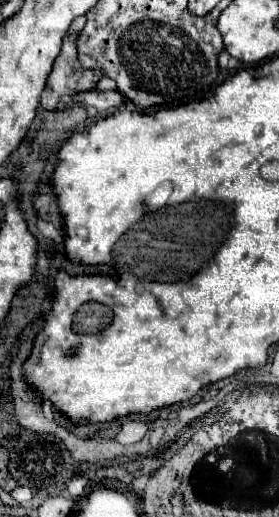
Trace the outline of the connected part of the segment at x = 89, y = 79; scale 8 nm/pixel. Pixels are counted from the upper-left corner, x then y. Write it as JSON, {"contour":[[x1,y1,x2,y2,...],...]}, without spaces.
{"contour":[[85,16,77,18,71,26,69,32,65,34,63,40,63,50,57,56,53,64,53,72,47,78,47,86,41,94,41,108,45,110,55,110,57,102,65,94,77,94,85,90,93,90,97,82,103,78,103,72,99,68,89,70,83,68,79,58,77,58,77,36,81,34,85,26]]}

